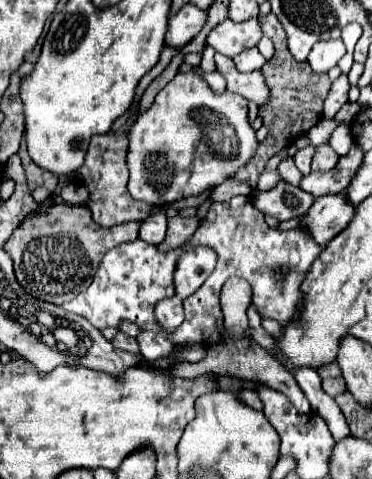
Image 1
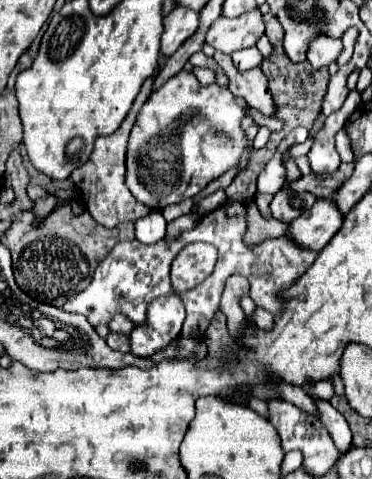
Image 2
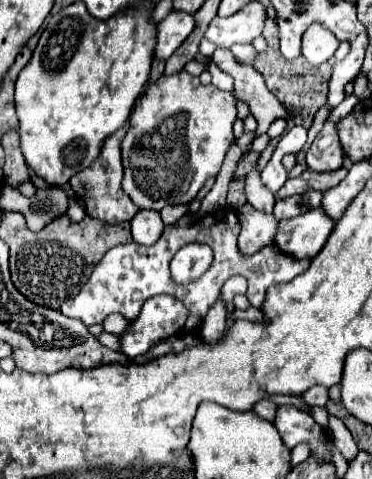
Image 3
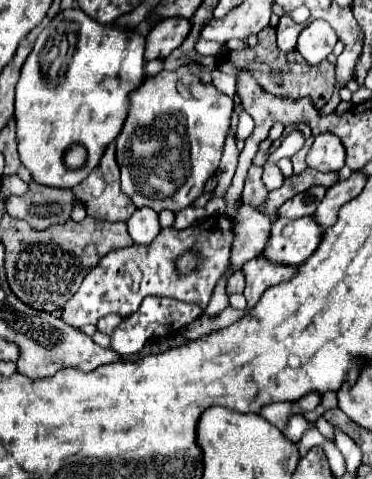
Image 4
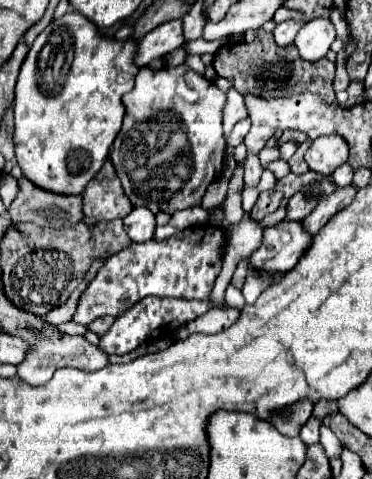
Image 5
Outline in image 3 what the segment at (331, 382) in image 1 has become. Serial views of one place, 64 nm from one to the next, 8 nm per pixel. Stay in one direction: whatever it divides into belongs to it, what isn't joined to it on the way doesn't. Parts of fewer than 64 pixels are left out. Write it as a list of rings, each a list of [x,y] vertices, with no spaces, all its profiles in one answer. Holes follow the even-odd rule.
[[[320,386],[304,392],[302,396],[304,396],[304,400],[306,400],[310,406],[326,406],[326,402],[328,402],[328,390],[326,390],[326,388],[320,388]]]

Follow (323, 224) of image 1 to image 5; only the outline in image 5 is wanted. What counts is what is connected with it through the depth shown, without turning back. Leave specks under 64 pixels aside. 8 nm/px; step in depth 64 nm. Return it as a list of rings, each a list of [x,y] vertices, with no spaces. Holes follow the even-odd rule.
[[[282,220],[264,230],[262,246],[250,256],[250,264],[268,272],[288,272],[298,264],[312,240],[314,236],[306,232],[302,222]]]

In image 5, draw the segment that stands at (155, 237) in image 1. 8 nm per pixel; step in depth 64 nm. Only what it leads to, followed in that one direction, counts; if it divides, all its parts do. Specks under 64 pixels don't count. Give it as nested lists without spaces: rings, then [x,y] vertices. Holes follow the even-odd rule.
[[[134,208],[124,218],[124,228],[134,242],[148,242],[156,230],[156,218],[152,212],[148,212],[148,208]]]

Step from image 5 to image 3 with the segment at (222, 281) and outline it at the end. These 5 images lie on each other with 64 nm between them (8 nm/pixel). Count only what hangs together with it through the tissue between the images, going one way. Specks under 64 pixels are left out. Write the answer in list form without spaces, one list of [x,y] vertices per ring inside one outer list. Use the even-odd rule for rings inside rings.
[[[244,204],[238,210],[238,218],[242,224],[240,236],[238,236],[238,246],[244,254],[254,254],[260,248],[268,246],[274,242],[278,222],[274,222],[274,216],[268,216],[250,204]],[[218,300],[214,304],[214,308],[210,308],[210,312],[208,312],[208,318],[206,318],[204,328],[202,328],[202,336],[204,336],[202,340],[206,344],[214,346],[214,344],[218,344],[222,340],[226,328],[228,328],[226,326],[226,308],[224,308],[224,302]]]

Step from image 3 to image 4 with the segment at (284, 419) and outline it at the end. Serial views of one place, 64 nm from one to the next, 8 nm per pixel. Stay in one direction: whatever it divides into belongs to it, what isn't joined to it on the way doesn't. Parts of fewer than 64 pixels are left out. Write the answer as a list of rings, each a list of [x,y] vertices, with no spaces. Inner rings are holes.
[[[292,414],[290,418],[288,418],[288,424],[286,424],[286,428],[284,428],[284,436],[288,438],[288,440],[292,440],[292,442],[298,442],[302,436],[304,436],[304,432],[306,430],[310,430],[314,424],[310,424],[302,414]]]

